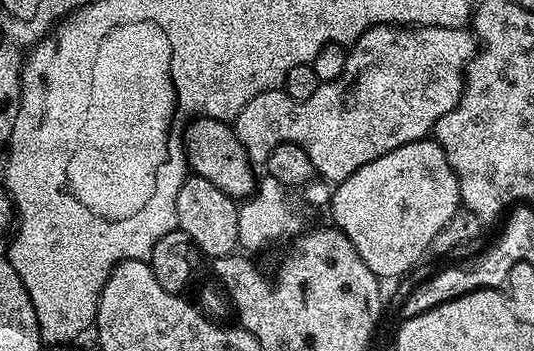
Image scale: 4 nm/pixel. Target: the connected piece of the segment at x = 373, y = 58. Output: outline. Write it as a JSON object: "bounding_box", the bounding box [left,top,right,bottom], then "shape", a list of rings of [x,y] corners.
{"bounding_box":[232,24,480,184],"shape":[[[393,24],[373,26],[365,30],[349,47],[346,63],[344,64],[344,72],[336,81],[321,83],[316,88],[316,92],[312,92],[312,96],[308,96],[308,100],[292,100],[292,96],[288,96],[285,90],[281,88],[260,92],[260,96],[252,96],[252,100],[248,100],[248,104],[241,106],[238,113],[233,115],[232,125],[240,144],[244,144],[244,152],[248,152],[248,160],[250,162],[265,164],[272,152],[272,148],[276,148],[285,142],[296,144],[300,148],[304,148],[304,152],[308,152],[308,160],[312,160],[314,173],[319,179],[327,178],[330,184],[337,184],[344,181],[346,177],[352,176],[358,168],[364,167],[364,164],[368,164],[369,161],[376,160],[377,157],[384,156],[386,153],[392,152],[393,149],[400,148],[401,145],[412,144],[413,141],[425,139],[433,131],[434,125],[440,120],[440,116],[444,116],[448,112],[452,112],[452,108],[456,108],[456,104],[462,95],[462,83],[466,80],[466,68],[470,65],[470,61],[474,59],[479,49],[480,43],[478,39],[466,28],[456,26],[408,27]]]}

